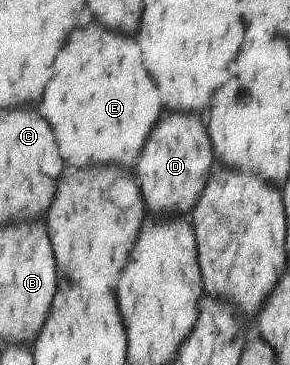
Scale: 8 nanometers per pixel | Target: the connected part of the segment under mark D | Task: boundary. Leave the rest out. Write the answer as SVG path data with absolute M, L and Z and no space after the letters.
M167 111L163 119L155 123L151 139L147 139L143 155L137 165L137 175L141 177L141 191L151 209L151 213L147 213L147 216L183 217L187 211L193 213L207 185L207 175L211 173L211 167L213 167L213 145L207 127L203 125L203 117L199 113Z

